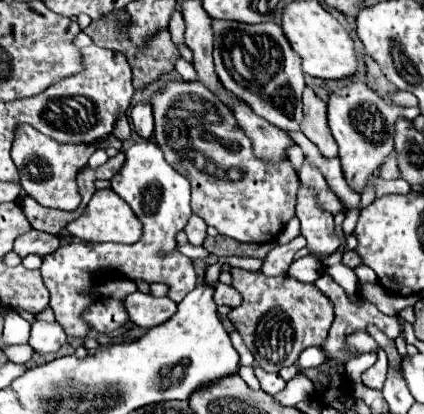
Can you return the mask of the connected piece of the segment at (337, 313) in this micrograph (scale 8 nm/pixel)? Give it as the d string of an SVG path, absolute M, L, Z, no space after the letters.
M322 274L314 284L316 284L316 286L320 288L320 292L322 292L324 296L328 296L328 300L334 304L334 322L332 322L332 328L330 328L328 340L326 340L324 346L322 346L324 352L328 352L328 354L332 354L332 356L336 356L336 358L344 358L344 356L350 356L350 358L352 358L354 354L350 354L350 352L344 350L344 340L346 340L348 334L352 334L352 332L356 332L356 330L366 330L368 324L376 324L376 326L378 326L378 328L380 328L388 338L398 338L398 334L402 332L398 320L392 318L392 316L382 314L374 304L368 304L366 300L362 300L360 306L352 304L352 302L348 300L344 288L342 288L340 284L336 284L328 274Z

